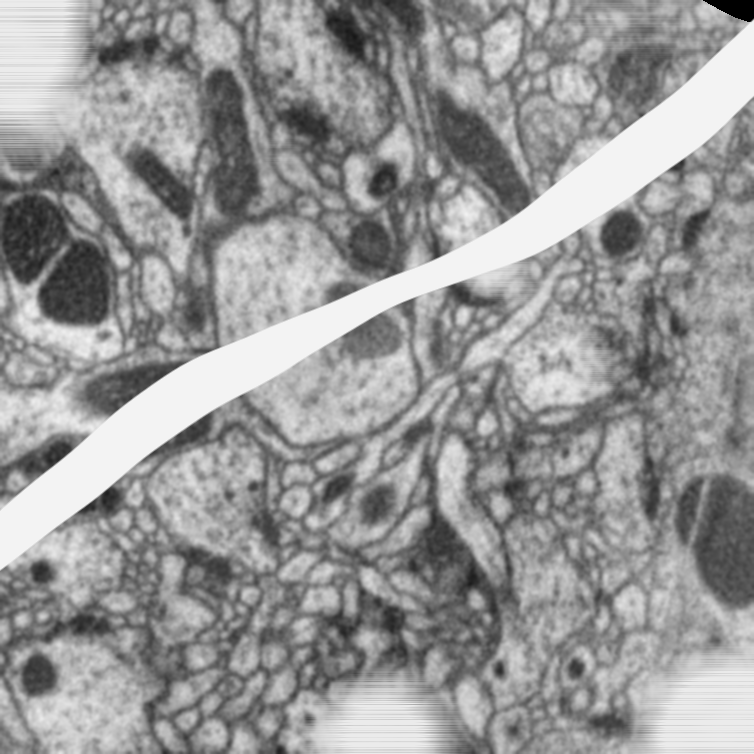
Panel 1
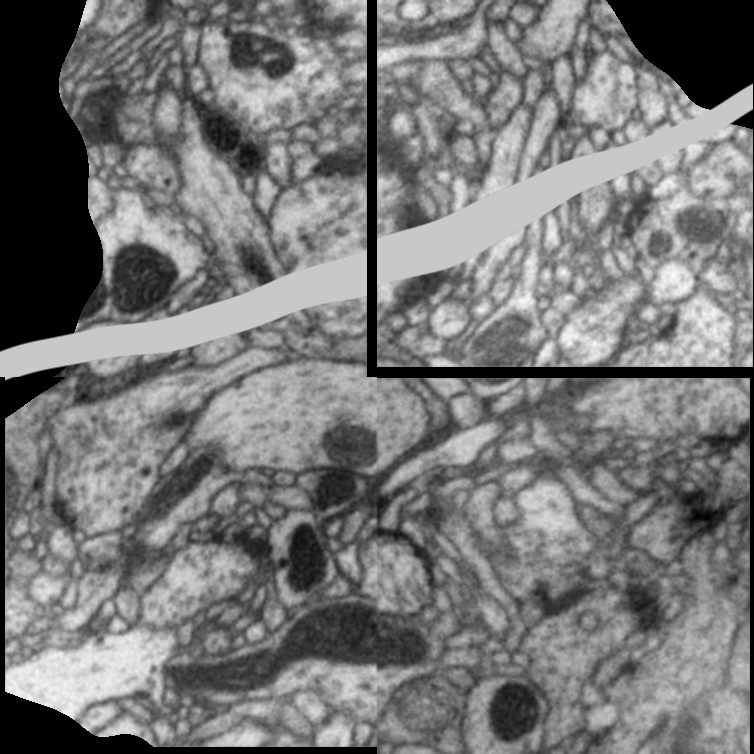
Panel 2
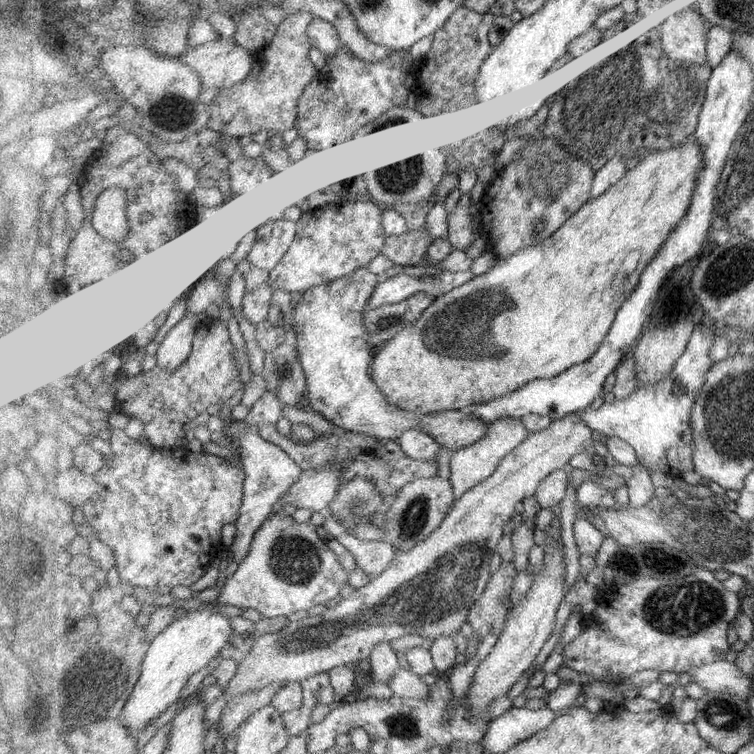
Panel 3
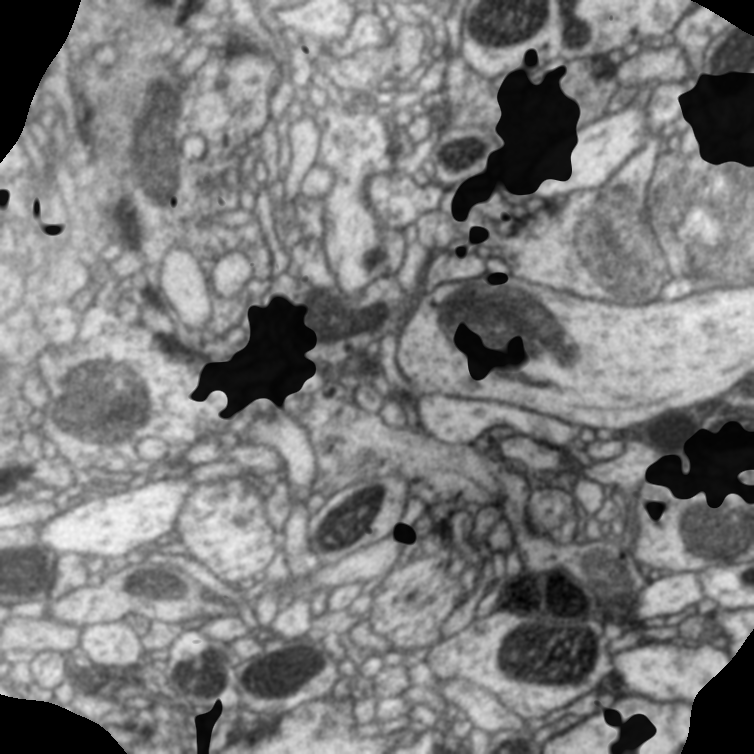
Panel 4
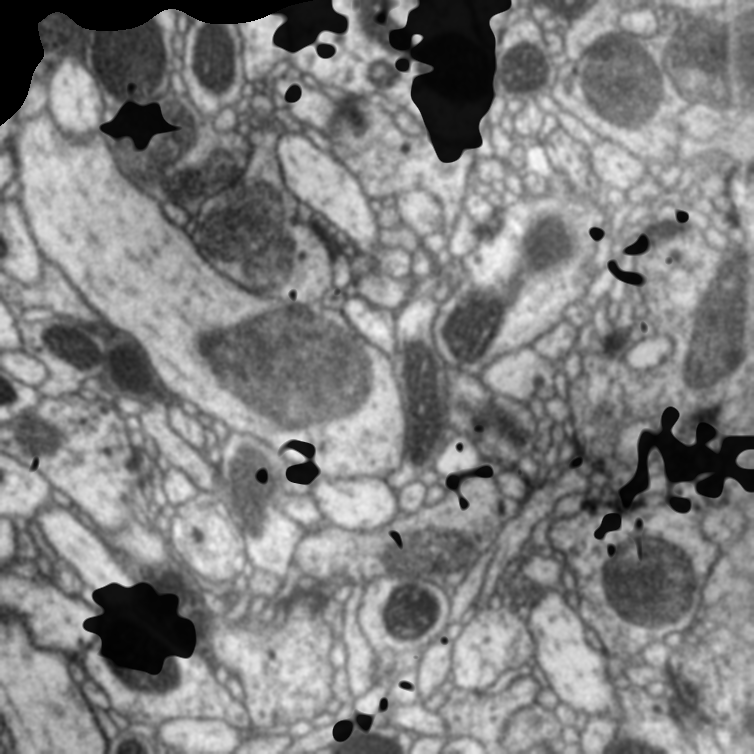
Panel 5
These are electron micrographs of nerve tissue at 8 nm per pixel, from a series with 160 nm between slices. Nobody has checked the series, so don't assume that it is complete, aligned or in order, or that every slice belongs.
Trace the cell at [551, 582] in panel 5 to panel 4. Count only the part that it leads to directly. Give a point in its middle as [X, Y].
[250, 456]

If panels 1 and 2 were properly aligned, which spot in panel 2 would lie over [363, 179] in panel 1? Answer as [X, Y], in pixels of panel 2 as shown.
[295, 522]

